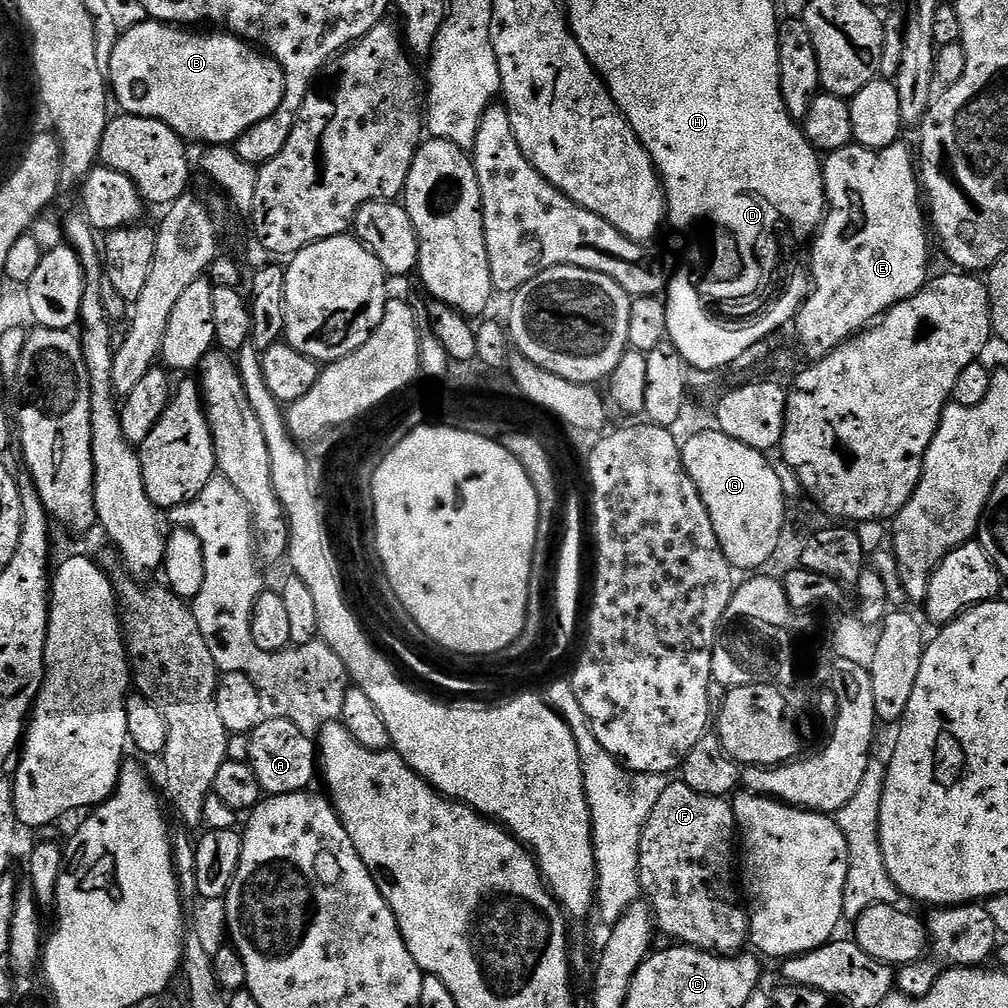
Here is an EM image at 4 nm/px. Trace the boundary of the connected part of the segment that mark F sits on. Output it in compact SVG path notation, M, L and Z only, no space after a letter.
M670 782L666 786L666 790L662 790L662 798L658 798L658 802L654 802L654 810L650 810L650 818L642 830L642 842L640 843L640 891L648 907L652 910L655 927L659 929L659 931L661 928L661 930L672 939L669 941L675 942L680 946L701 948L704 952L715 952L717 956L731 956L739 953L741 949L743 949L740 947L742 947L743 944L747 945L749 943L748 918L750 912L742 903L742 896L738 891L737 869L736 872L732 869L732 859L734 859L735 856L737 859L738 829L736 827L736 819L732 813L731 803L723 796L698 794L694 790L690 790L690 786L686 786L682 782Z

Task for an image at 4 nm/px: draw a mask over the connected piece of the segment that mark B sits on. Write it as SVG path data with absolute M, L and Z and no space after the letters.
M159 22L133 24L131 28L123 33L122 38L114 46L110 72L107 79L110 81L110 92L114 97L115 103L117 100L124 107L121 109L127 115L145 116L151 120L160 120L166 126L174 129L185 142L197 140L200 146L235 145L236 139L246 130L250 130L250 126L254 126L258 122L270 118L274 114L274 110L278 110L278 106L284 97L284 71L280 69L279 62L265 54L259 47L253 46L247 40L241 40L240 37L233 36L223 30L189 30L184 26L173 26Z

